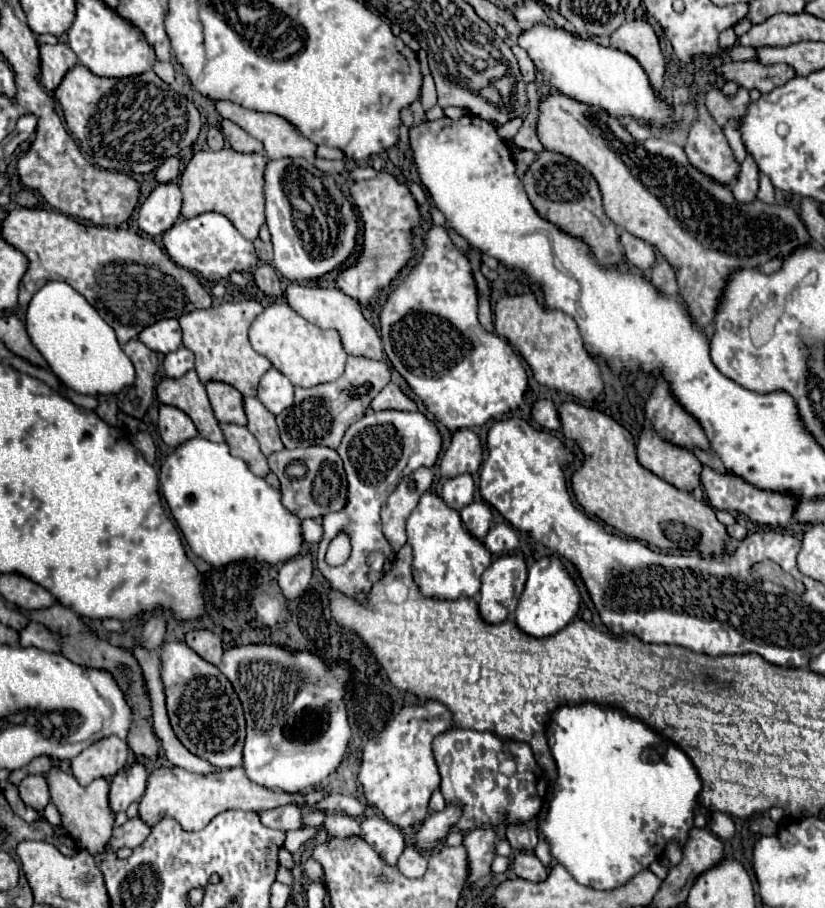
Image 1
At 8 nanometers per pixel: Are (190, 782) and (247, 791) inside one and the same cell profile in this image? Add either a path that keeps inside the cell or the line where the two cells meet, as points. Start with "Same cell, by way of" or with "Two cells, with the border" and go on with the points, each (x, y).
Same cell, by way of (219, 789)

